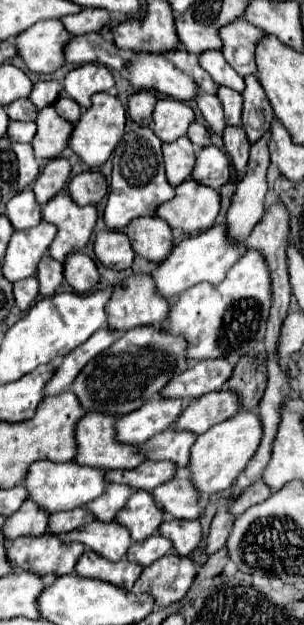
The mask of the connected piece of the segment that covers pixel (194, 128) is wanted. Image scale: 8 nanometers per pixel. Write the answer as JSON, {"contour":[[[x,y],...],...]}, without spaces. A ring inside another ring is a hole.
{"contour":[[[191,123],[191,127],[189,127],[189,133],[187,133],[187,137],[191,139],[191,143],[197,147],[197,149],[201,149],[201,147],[207,147],[211,141],[209,141],[209,131],[207,131],[207,127],[205,125],[201,125],[201,123]]]}

